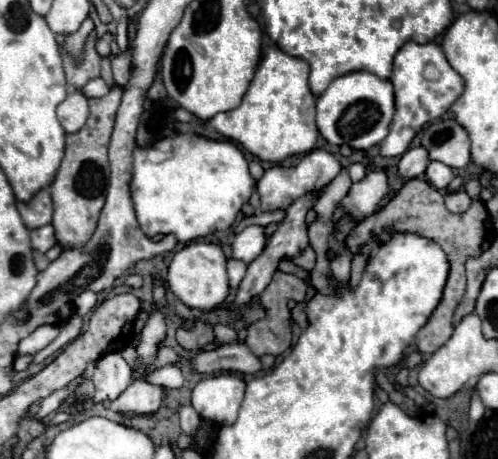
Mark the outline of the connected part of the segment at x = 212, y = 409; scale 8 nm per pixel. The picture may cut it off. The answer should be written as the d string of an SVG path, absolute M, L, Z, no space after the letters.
M217 374L201 380L193 388L191 406L205 420L215 424L233 424L237 420L245 388L247 386L241 378L233 374Z

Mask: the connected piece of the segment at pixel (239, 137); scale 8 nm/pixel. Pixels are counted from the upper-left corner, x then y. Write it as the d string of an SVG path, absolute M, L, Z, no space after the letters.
M269 46L263 50L263 60L241 100L241 104L235 110L219 112L211 120L207 120L209 126L213 126L217 132L221 132L225 138L231 138L233 142L241 144L245 150L249 150L259 160L279 164L287 156L293 154L305 154L315 148L317 142L317 128L315 128L315 98L309 90L309 64L305 60L299 60L295 56L285 54L283 50Z

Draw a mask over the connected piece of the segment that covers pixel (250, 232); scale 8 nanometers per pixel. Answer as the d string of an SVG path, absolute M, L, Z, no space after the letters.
M247 226L233 240L233 258L251 264L265 248L267 236L263 226Z

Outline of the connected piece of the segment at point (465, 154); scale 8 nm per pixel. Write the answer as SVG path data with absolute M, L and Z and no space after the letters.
M445 118L445 120L437 120L437 122L429 124L423 130L421 146L425 146L429 150L431 160L439 160L451 168L463 168L471 162L471 140L467 136L467 130L453 118Z

